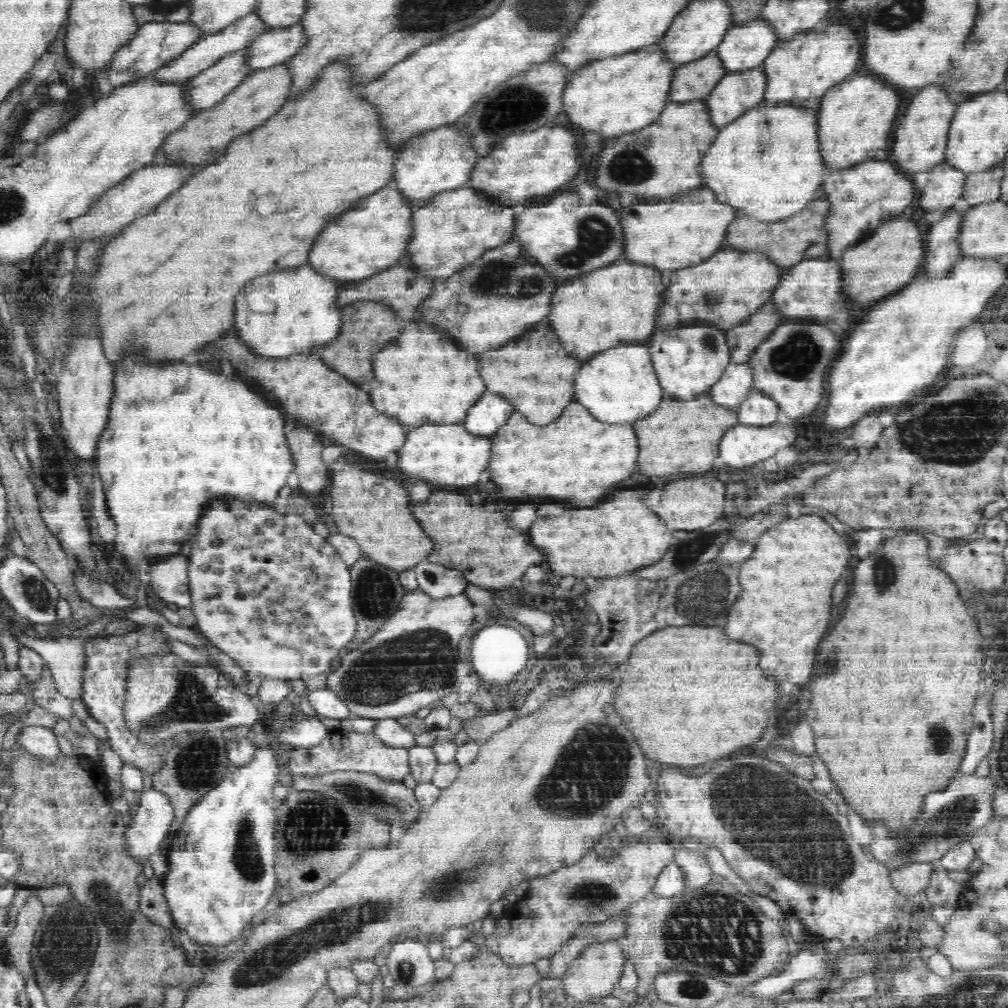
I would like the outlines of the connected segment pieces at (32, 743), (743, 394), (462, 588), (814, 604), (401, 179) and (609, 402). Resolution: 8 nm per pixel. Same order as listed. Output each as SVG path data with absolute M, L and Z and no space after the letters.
M27 726L22 729L19 736L21 743L27 748L30 755L36 755L48 762L54 762L60 755L58 735L54 729L46 726Z
M728 363L722 376L710 386L708 394L721 407L736 410L746 400L752 388L752 371L746 363Z
M424 560L414 568L420 592L430 596L433 600L444 600L466 592L468 582L464 574L456 568L446 568L436 562Z
M816 512L780 521L758 538L756 550L741 564L742 592L728 613L726 634L762 650L760 666L772 680L810 682L820 636L832 620L832 590L848 560L848 544Z
M450 126L413 136L398 148L394 156L394 170L390 187L402 195L408 206L420 207L438 193L464 187L469 182L470 170L479 159L467 140Z
M647 343L619 344L594 355L580 366L574 380L574 400L606 424L630 424L654 412L664 398Z

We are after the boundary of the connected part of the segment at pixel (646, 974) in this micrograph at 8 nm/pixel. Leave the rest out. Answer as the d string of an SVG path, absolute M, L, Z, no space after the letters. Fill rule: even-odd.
M710 881L698 888L688 885L684 892L668 898L650 894L628 902L621 912L624 914L622 936L626 937L629 944L627 958L635 966L638 975L636 995L642 996L642 1000L652 990L657 976L667 972L700 972L728 982L734 988L744 988L746 984L782 971L795 950L779 921L769 918L756 901L726 881Z

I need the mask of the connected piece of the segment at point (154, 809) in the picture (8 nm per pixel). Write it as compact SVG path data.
M153 787L145 790L141 794L138 814L125 832L129 854L144 859L156 853L162 841L169 836L170 824L174 821L170 799Z

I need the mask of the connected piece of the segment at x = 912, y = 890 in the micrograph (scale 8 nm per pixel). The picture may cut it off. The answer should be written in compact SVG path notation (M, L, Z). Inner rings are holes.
M940 860L932 862L908 862L889 870L894 888L902 894L913 896L922 892L930 882L931 876L940 869L944 869Z

